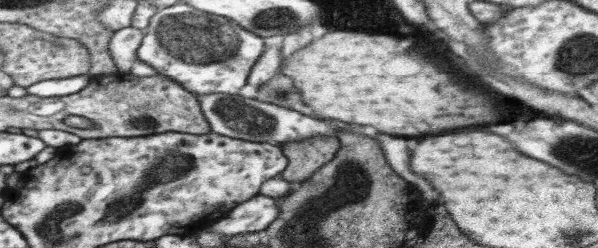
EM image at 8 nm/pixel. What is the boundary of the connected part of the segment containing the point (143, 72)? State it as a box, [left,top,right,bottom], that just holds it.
[110,27,160,77]

